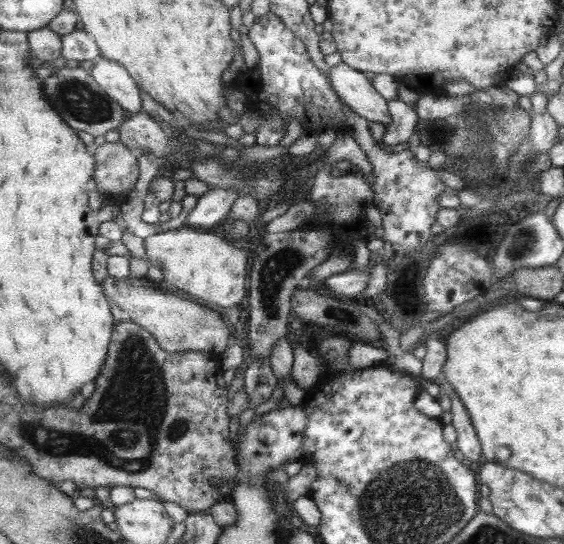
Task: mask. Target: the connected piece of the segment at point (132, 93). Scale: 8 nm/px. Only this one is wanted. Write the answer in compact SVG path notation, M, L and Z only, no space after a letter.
M99 58L91 71L95 81L130 114L142 112L143 100L139 85L120 63Z

